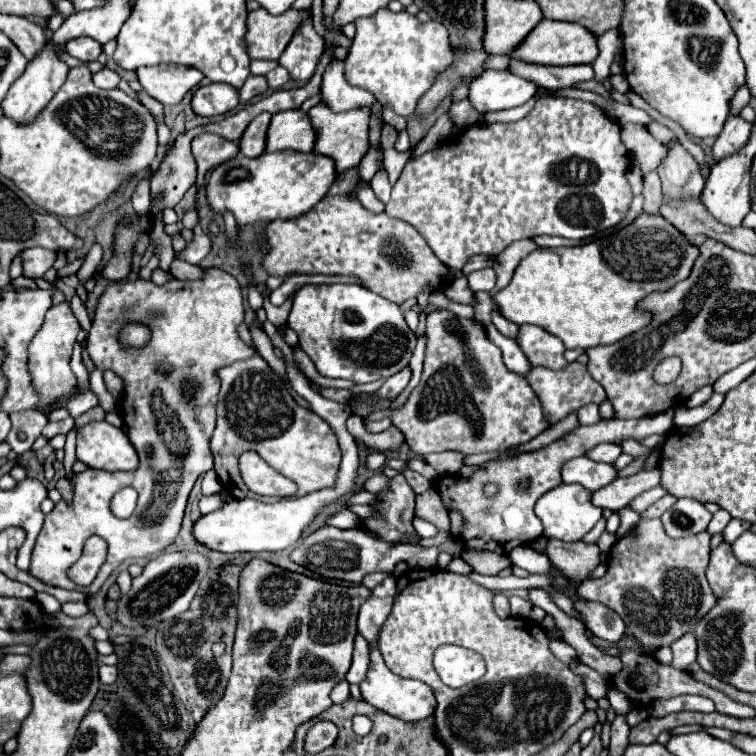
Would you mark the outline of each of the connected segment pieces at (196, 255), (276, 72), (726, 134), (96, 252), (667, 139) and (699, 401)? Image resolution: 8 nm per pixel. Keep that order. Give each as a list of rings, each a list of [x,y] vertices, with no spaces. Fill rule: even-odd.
[[[198,223],[193,232],[192,241],[178,253],[178,259],[182,259],[182,261],[188,261],[188,263],[192,263],[192,265],[198,265],[206,255],[208,255],[208,251],[210,251],[210,237],[202,231],[202,227],[200,227],[200,223]]]
[[[278,65],[276,69],[272,69],[266,77],[268,77],[270,89],[280,89],[280,87],[284,87],[284,83],[290,79],[290,77],[288,77],[288,71],[286,71],[282,65]]]
[[[730,115],[720,137],[714,143],[714,157],[716,161],[720,161],[720,157],[730,155],[732,151],[738,151],[740,147],[744,147],[744,143],[748,141],[752,125],[748,121],[744,121],[740,115]]]
[[[94,243],[94,245],[90,247],[88,255],[86,255],[84,267],[76,273],[78,281],[80,281],[80,283],[82,283],[82,281],[86,281],[86,279],[96,271],[96,267],[100,265],[100,261],[102,261],[102,247],[100,247],[100,243]]]
[[[650,121],[646,127],[648,127],[648,131],[650,131],[660,143],[664,143],[664,145],[676,141],[676,135],[674,135],[666,125],[662,125],[662,123],[658,123],[658,121]]]
[[[707,385],[694,392],[686,402],[686,407],[693,408],[704,404],[714,393],[712,385]]]

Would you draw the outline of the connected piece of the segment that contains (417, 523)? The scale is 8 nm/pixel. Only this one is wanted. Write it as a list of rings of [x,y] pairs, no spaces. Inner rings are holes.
[[[414,517],[412,524],[421,538],[432,538],[438,533],[434,525],[420,518]]]

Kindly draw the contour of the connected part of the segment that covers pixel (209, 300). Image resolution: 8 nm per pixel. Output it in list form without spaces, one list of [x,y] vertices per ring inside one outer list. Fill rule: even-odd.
[[[218,267],[204,269],[204,277],[196,281],[172,279],[166,285],[154,285],[152,281],[138,279],[138,281],[114,283],[102,293],[98,307],[96,307],[96,317],[92,321],[86,351],[98,369],[102,371],[112,369],[124,379],[126,387],[124,387],[124,399],[122,399],[122,417],[130,429],[128,437],[140,457],[140,465],[134,471],[122,471],[122,473],[86,469],[84,473],[72,475],[72,481],[76,487],[74,499],[72,503],[64,503],[64,501],[56,503],[52,513],[48,513],[44,527],[36,539],[34,551],[32,551],[32,561],[28,569],[32,577],[40,579],[42,583],[54,585],[54,587],[76,589],[76,591],[86,591],[94,595],[102,587],[102,583],[108,579],[108,575],[124,559],[156,555],[164,551],[176,539],[180,525],[182,525],[188,495],[198,475],[212,469],[212,451],[208,443],[210,443],[210,437],[216,425],[216,401],[218,401],[218,391],[220,391],[218,371],[238,359],[248,359],[254,355],[254,349],[248,347],[238,337],[238,323],[242,321],[244,321],[244,303],[242,303],[240,285],[230,273]],[[128,323],[144,323],[150,327],[152,335],[144,347],[136,349],[136,347],[126,347],[120,343],[118,339],[120,329],[126,327]],[[162,361],[174,367],[172,375],[158,373],[156,367]],[[122,487],[134,487],[138,491],[138,505],[130,519],[118,519],[110,513],[110,499]],[[92,535],[100,535],[102,539],[106,539],[108,557],[106,557],[106,563],[100,567],[98,577],[92,581],[92,585],[84,589],[68,577],[68,569],[74,561],[80,559],[84,541]]]

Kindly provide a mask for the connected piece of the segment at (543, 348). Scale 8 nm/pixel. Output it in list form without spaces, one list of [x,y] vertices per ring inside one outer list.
[[[520,325],[518,345],[532,365],[552,369],[568,365],[568,361],[564,359],[564,343],[536,325]]]

